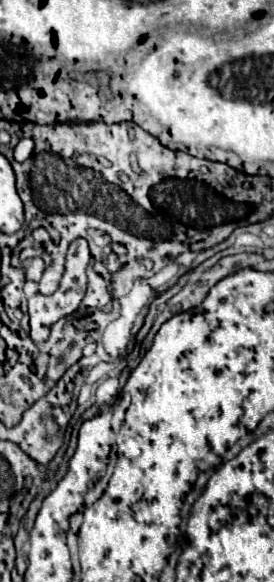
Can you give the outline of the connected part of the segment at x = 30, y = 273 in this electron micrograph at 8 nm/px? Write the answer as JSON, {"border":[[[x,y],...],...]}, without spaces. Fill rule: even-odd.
{"border":[[[40,257],[30,259],[28,265],[26,265],[26,269],[24,269],[26,279],[28,279],[28,281],[40,281],[42,273],[44,273],[44,261],[42,261]]]}

